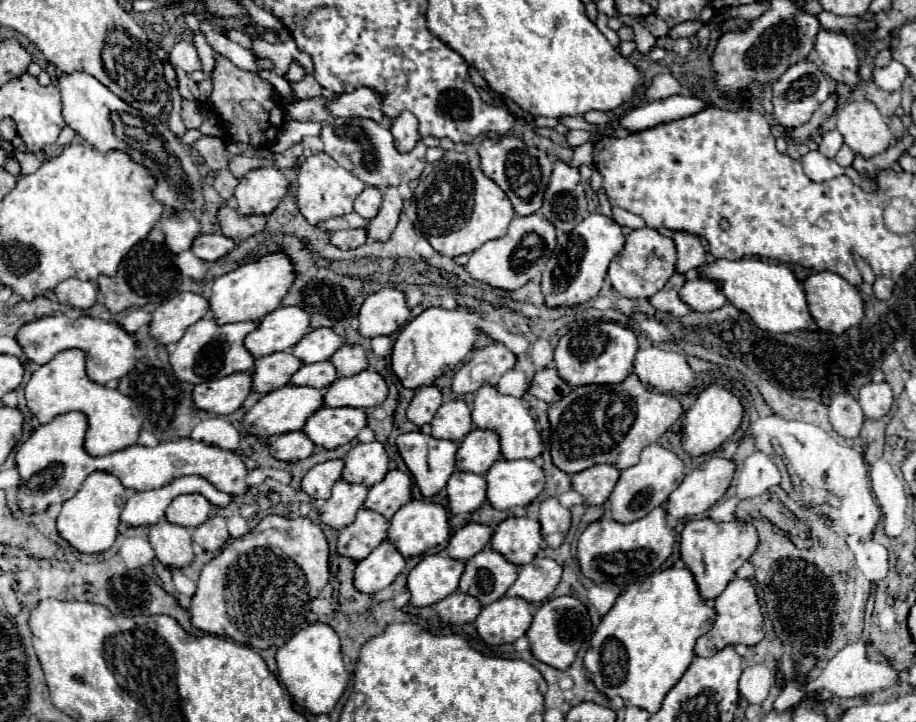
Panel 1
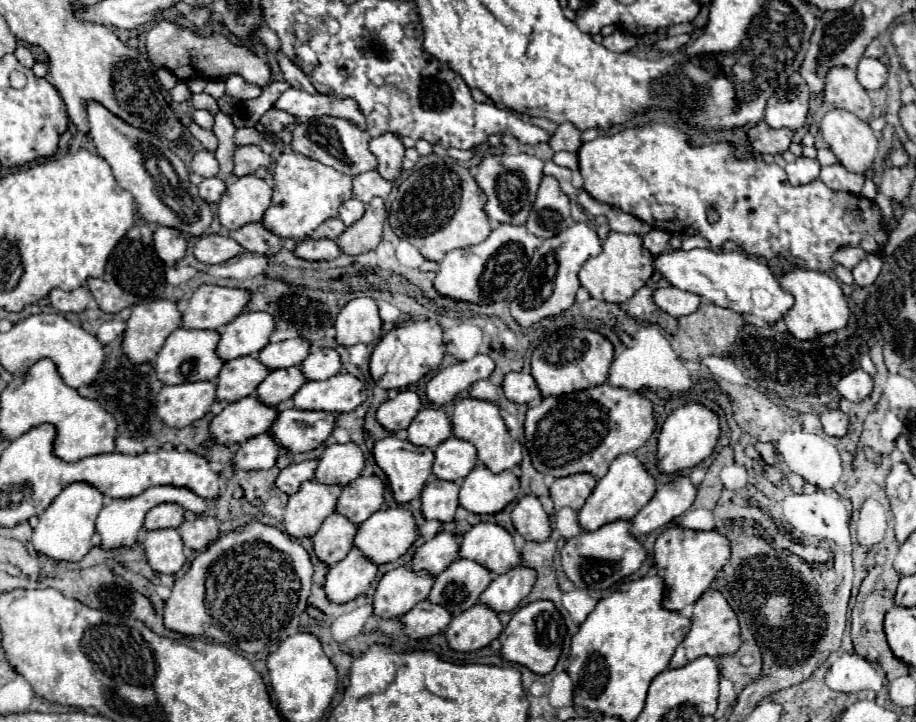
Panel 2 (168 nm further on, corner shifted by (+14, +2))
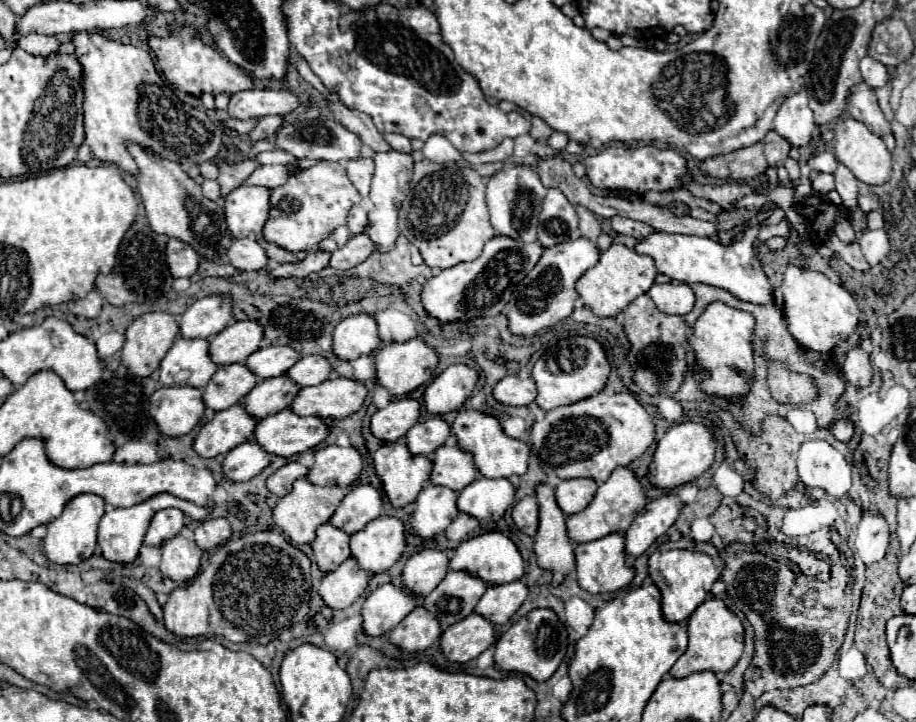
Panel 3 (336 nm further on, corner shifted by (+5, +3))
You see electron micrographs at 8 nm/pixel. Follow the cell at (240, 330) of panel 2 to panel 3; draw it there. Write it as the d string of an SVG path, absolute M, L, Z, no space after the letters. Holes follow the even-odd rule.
M233 321L213 339L209 339L209 357L215 365L243 363L261 347L263 331L253 321Z

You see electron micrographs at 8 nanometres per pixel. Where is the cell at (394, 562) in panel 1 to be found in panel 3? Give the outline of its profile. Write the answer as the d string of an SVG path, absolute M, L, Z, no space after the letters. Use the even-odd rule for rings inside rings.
M349 557L335 571L327 573L319 585L319 595L331 609L347 609L365 591L371 575L357 567L357 561Z

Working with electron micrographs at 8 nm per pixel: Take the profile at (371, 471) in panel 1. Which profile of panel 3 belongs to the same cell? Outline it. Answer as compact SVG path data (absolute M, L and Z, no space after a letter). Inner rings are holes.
M329 445L315 451L315 465L307 473L307 481L313 485L337 485L347 489L357 481L363 461L357 449Z

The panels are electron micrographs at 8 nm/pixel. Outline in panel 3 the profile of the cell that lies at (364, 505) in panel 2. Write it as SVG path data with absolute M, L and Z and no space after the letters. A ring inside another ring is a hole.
M359 485L353 487L341 505L331 515L329 523L349 535L361 531L369 521L377 519L383 511L381 493L373 485Z

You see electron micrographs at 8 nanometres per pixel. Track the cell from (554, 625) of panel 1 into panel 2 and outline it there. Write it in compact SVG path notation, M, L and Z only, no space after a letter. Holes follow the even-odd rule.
M536 600L516 610L512 620L506 624L504 632L498 636L502 644L502 656L510 662L530 668L536 674L548 674L554 670L564 638L566 638L564 618L550 600Z

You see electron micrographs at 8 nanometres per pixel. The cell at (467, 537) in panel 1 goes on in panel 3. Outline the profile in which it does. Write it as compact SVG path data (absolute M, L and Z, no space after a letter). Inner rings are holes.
M423 549L415 553L407 559L401 573L403 589L419 597L429 595L447 575L447 563L447 555L439 549Z

